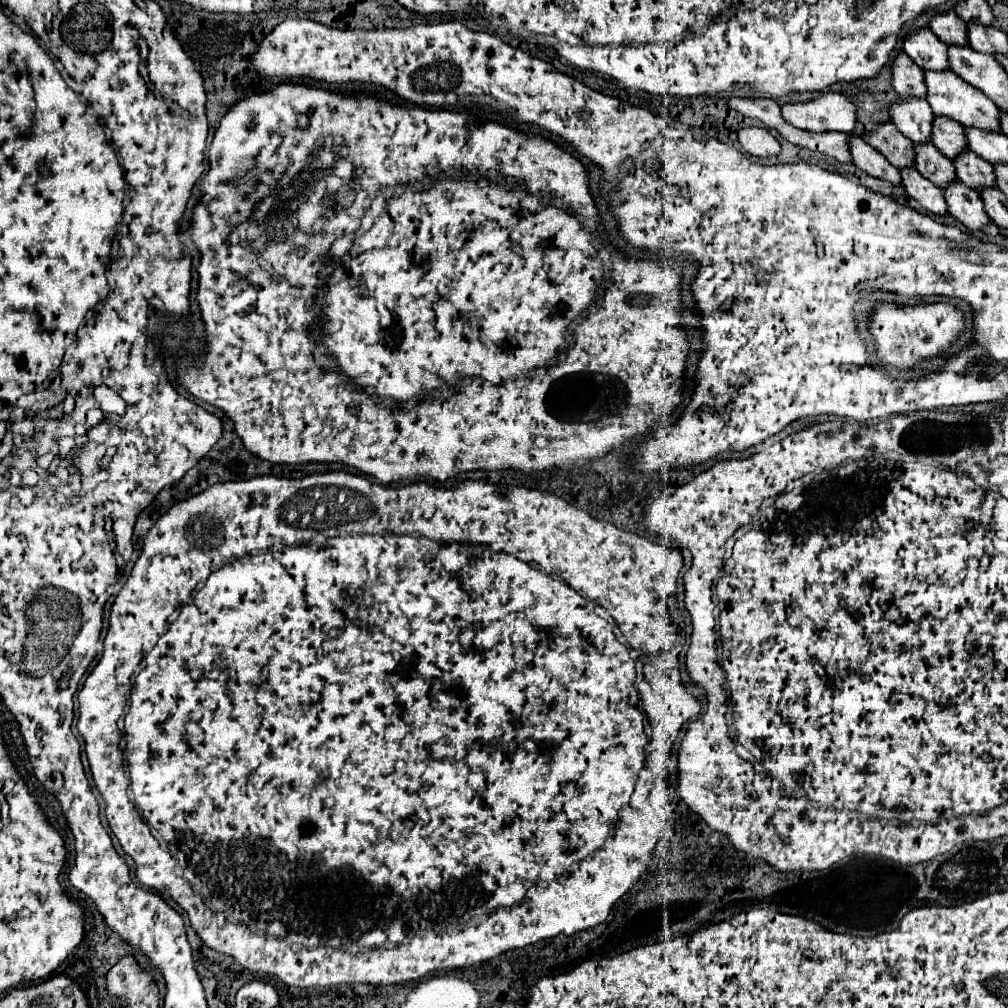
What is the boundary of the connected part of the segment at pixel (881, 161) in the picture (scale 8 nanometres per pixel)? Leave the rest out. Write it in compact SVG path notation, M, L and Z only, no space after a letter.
M849 135L849 137L851 137L851 159L857 169L861 169L873 177L885 179L893 185L901 183L899 169L895 169L879 151L875 151L871 145L867 145L861 137L855 137L855 135Z

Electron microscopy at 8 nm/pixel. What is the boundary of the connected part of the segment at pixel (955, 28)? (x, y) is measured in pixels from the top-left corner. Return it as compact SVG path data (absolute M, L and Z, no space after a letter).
M955 11L935 13L929 27L947 45L967 45L967 25Z

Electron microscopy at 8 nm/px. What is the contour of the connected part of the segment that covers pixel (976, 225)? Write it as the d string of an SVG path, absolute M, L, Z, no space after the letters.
M955 179L955 185L945 185L943 187L943 195L949 207L949 213L961 221L963 225L967 225L973 231L983 231L989 217L983 209L983 201L979 197L979 193L975 193L975 189L967 189L967 185L963 185L959 179Z

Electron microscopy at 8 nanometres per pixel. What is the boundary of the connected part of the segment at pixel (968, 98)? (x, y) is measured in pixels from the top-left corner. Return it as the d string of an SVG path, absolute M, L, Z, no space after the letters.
M953 71L947 73L925 73L925 85L927 85L927 101L935 115L945 115L955 121L959 121L965 127L979 127L987 131L999 131L999 109L993 105L993 101L983 95L973 85L967 85L967 81L959 79Z

